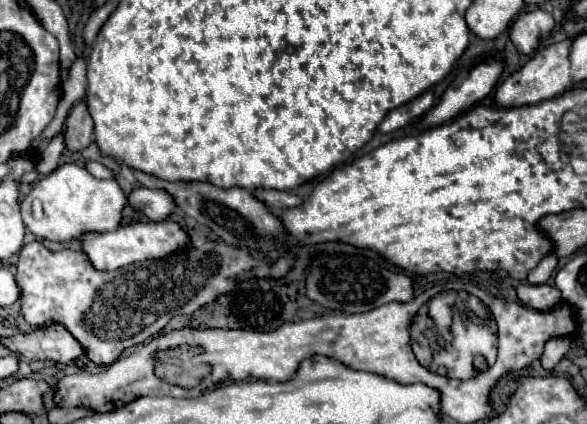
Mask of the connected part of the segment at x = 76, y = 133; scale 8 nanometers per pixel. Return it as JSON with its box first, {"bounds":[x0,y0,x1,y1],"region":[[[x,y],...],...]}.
{"bounds":[64,102,92,152],"region":[[[84,102],[74,104],[66,118],[66,130],[64,130],[64,144],[70,152],[82,152],[92,142],[92,118],[88,114],[88,108]]]}

